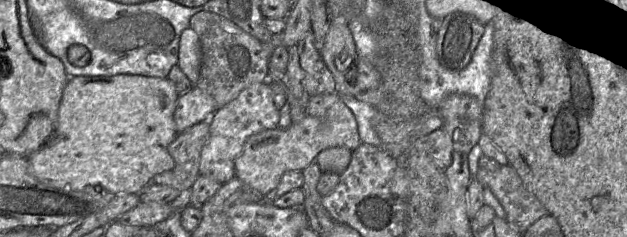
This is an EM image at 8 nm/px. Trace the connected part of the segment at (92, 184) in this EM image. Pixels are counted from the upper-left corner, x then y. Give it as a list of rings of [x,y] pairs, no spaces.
[[[133,74],[69,77],[51,141],[27,158],[32,174],[43,184],[63,191],[107,190],[115,195],[139,194],[152,183],[155,175],[174,167],[168,146],[178,135],[174,110],[179,95],[167,77]]]

